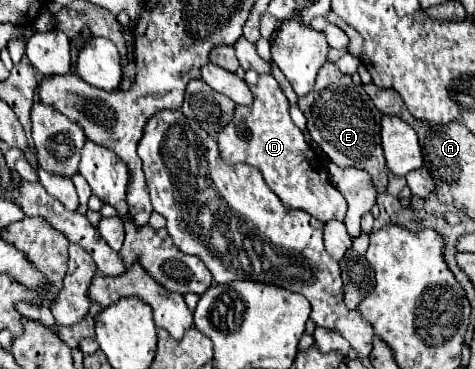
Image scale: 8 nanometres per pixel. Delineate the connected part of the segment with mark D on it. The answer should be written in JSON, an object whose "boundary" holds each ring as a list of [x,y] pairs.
{"boundary":[[[246,72],[246,84],[254,94],[252,106],[238,106],[234,110],[232,122],[220,130],[216,142],[220,158],[228,164],[250,164],[258,168],[280,202],[290,210],[304,210],[320,222],[332,218],[342,220],[346,214],[344,196],[332,186],[326,166],[320,162],[316,152],[306,144],[304,134],[294,126],[288,114],[288,100],[280,90],[278,82],[270,74]]]}

